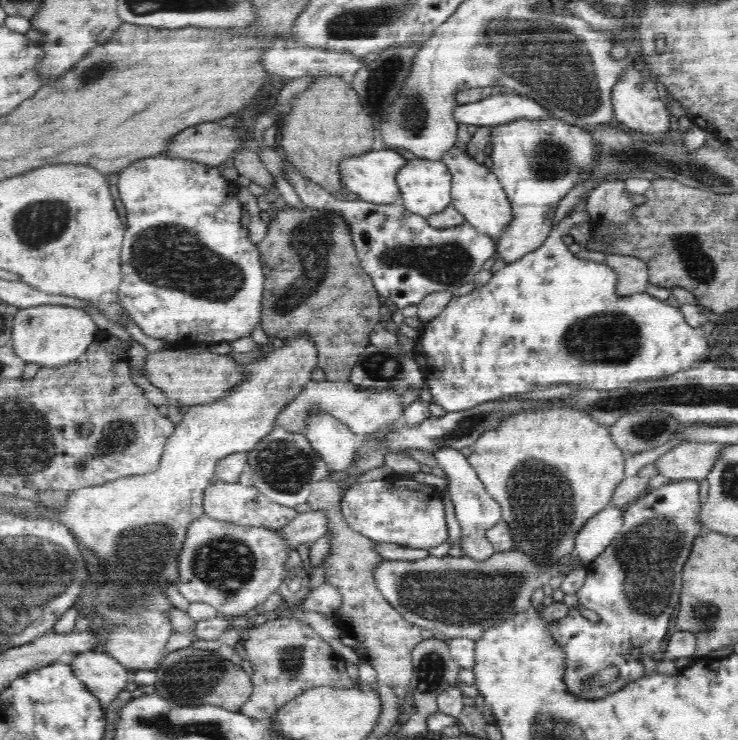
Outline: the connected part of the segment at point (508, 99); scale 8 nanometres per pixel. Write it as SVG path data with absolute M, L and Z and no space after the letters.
M514 92L494 93L475 103L458 105L452 117L454 121L474 126L496 126L518 119L554 117L535 100Z

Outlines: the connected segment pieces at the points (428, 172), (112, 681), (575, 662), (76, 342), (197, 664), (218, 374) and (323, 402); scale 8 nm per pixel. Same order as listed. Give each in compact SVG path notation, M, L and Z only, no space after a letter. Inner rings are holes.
M408 160L396 174L403 206L413 214L432 216L451 205L452 173L440 160Z
M86 651L75 655L73 671L90 690L102 708L107 709L110 702L124 691L131 671L120 664L112 655L103 651Z
M692 479L672 481L624 506L624 524L620 532L602 555L596 556L585 566L586 582L576 592L579 606L570 607L567 616L554 621L554 628L549 628L553 639L558 640L562 648L566 648L565 686L570 688L570 693L574 692L574 696L601 699L622 690L626 684L636 681L638 676L646 672L641 657L652 657L668 632L672 610L676 610L678 596L681 594L683 568L697 535L701 534L700 512L703 506L700 503L698 481ZM610 668L618 671L616 682L602 688L589 688L585 684L596 672Z
M40 305L18 309L14 317L10 345L14 352L28 362L40 367L59 367L80 358L99 328L84 309L66 305Z
M185 647L169 652L156 672L156 692L168 700L182 700L184 704L218 704L229 711L240 711L242 705L252 696L253 685L250 676L238 665L222 657L214 650Z
M170 347L168 350L160 350L160 352L150 352L146 362L144 362L144 369L148 380L158 388L161 388L165 395L177 402L180 406L188 407L198 406L200 404L206 405L215 403L220 399L232 394L234 390L245 382L244 366L236 364L230 355L215 354L212 352L192 353L184 350L184 347Z
M349 380L342 381L308 381L302 391L300 391L294 400L275 418L275 425L282 428L283 431L291 434L303 435L308 431L308 420L314 415L329 415L349 428L354 435L360 437L378 430L384 430L384 427L401 421L404 413L402 406L402 394L386 390L386 392L374 392L364 387L359 387Z

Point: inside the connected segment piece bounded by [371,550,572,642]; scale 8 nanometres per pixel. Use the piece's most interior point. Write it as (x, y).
(454, 597)

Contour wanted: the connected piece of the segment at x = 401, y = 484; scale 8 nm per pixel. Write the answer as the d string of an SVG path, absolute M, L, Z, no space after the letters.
M391 475L374 482L346 483L340 506L349 527L372 541L429 551L444 545L449 537L441 500L442 495L436 488Z

